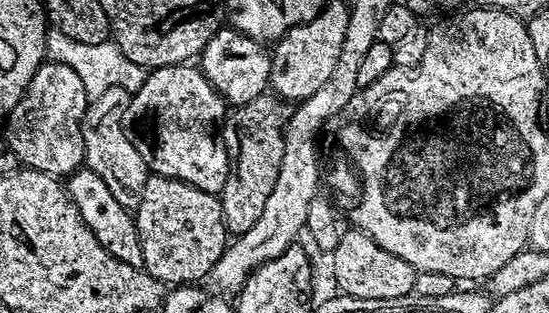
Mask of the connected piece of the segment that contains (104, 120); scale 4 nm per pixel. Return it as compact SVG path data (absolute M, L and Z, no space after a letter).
M124 85L109 87L105 95L94 98L88 104L81 122L83 138L83 155L86 168L91 169L113 191L113 199L121 203L121 207L138 210L139 200L149 176L147 160L139 154L135 143L126 135L123 128L123 116L131 102L132 90Z

